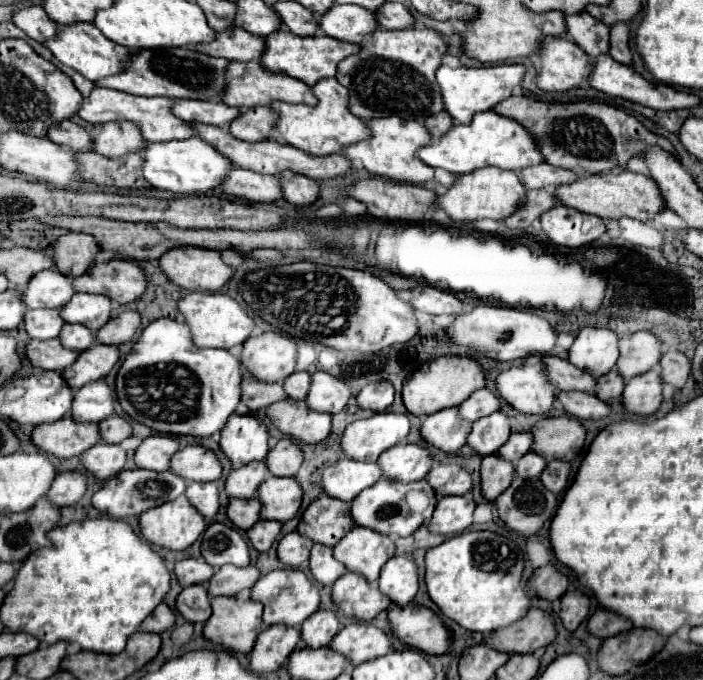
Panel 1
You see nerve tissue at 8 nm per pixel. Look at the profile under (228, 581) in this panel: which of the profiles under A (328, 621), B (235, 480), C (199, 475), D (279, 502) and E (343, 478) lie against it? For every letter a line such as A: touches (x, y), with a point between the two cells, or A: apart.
A: apart
B: apart
C: apart
D: apart
E: apart

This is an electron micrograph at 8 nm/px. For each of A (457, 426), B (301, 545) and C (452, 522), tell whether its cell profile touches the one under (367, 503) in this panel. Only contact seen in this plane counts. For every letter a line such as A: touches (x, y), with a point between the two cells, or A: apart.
A: apart
B: apart
C: touches (433, 511)

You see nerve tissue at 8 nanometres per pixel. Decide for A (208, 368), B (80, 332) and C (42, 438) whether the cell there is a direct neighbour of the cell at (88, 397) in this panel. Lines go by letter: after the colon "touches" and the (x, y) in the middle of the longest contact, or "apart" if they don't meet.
A: touches (115, 398)
B: apart
C: touches (82, 421)

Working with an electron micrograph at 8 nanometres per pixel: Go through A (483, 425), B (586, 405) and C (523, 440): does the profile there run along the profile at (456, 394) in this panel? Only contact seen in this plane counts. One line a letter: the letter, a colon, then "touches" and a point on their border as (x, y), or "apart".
A: apart
B: apart
C: apart

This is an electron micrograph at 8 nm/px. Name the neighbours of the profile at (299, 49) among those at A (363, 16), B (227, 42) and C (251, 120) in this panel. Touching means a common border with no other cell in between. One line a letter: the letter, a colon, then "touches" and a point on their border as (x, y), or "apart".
A: touches (340, 39)
B: touches (263, 50)
C: apart

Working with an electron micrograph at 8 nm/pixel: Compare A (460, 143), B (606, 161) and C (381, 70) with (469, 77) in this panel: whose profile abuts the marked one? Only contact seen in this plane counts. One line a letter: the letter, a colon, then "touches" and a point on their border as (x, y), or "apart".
A: touches (472, 117)
B: touches (503, 100)
C: touches (439, 87)

